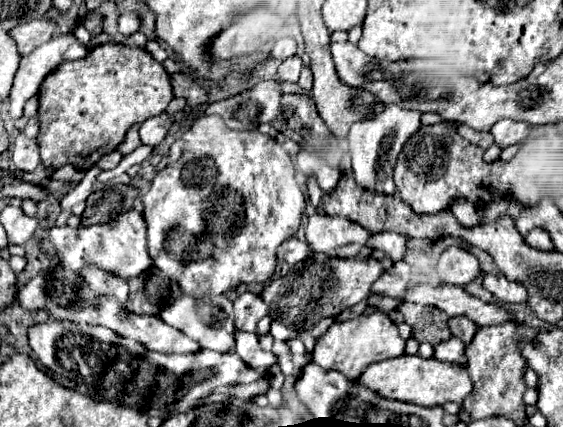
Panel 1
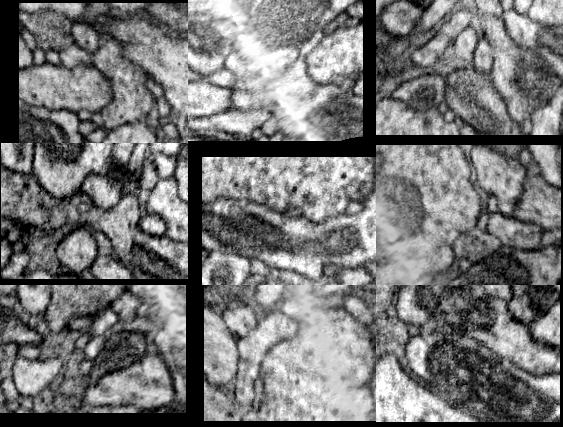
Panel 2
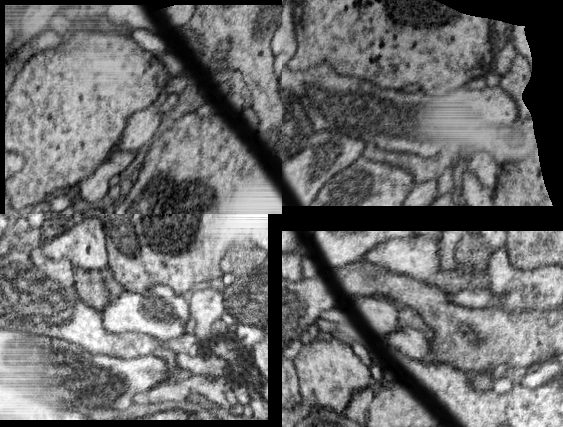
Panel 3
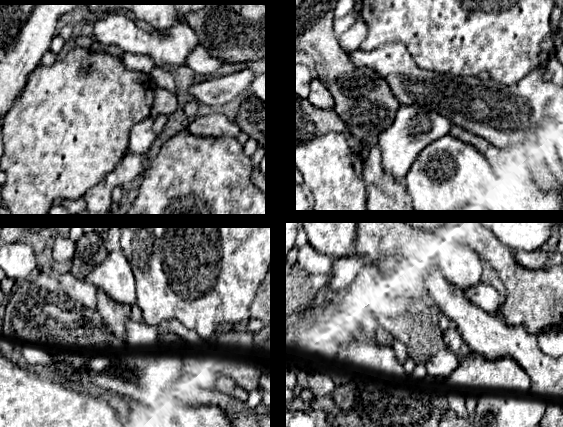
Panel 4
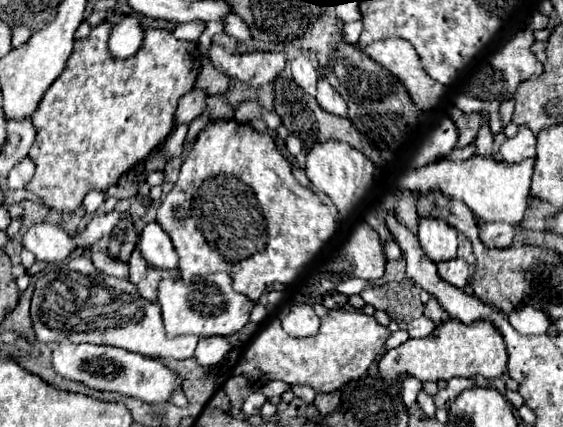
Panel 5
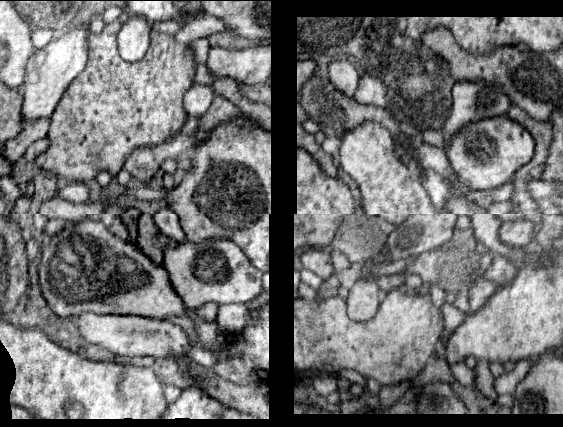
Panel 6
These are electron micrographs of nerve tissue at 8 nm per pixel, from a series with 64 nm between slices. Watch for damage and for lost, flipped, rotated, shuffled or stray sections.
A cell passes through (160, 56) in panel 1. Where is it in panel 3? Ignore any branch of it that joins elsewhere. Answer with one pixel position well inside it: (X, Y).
(151, 43)

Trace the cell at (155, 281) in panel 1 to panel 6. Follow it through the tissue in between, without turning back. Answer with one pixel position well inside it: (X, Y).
(151, 242)

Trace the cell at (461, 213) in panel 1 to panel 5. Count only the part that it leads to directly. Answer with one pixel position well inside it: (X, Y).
(489, 190)

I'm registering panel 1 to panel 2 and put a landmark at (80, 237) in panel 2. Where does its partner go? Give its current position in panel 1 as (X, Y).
(458, 250)

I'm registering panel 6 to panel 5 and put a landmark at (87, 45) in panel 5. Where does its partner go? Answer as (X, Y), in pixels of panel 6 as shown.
(102, 45)

